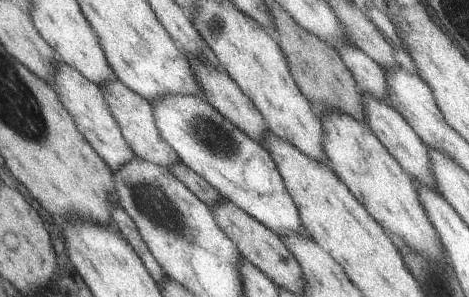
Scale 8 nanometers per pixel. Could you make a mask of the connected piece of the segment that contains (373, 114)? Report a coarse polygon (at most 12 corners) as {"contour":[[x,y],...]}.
{"contour":[[364,94],[363,118],[415,180],[436,189],[427,146],[389,103]]}

